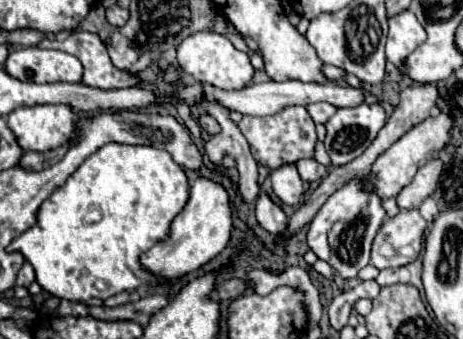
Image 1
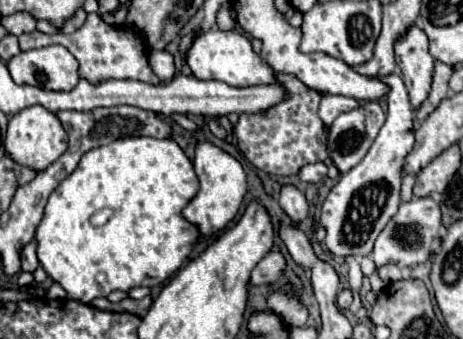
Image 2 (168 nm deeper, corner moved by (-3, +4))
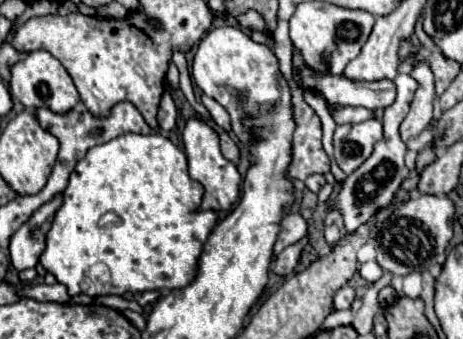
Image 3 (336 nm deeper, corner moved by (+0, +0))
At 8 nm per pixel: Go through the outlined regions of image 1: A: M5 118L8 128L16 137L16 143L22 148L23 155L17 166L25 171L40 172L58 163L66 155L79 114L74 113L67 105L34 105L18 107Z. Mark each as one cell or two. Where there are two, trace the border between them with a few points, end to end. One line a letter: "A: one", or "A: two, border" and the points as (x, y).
A: two, border (70, 140), (43, 152), (35, 150), (23, 152)

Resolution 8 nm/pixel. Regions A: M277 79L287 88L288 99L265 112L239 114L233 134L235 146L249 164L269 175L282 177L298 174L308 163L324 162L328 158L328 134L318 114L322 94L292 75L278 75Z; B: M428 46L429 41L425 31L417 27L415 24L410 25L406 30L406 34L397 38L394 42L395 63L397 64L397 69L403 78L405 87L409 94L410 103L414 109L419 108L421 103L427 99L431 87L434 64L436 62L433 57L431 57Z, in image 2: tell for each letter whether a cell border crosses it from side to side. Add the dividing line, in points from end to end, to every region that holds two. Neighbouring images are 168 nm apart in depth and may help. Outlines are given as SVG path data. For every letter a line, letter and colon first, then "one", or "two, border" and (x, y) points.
A: one
B: one

